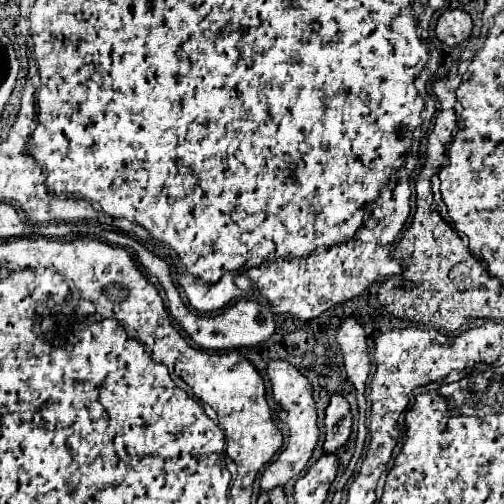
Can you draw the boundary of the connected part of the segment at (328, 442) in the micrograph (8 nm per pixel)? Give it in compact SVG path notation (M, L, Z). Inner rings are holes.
M333 395L325 409L325 453L335 453L351 433L351 411L349 403L341 395Z

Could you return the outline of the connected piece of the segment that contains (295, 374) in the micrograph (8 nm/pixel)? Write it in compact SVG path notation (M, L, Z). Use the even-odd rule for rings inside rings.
M271 361L267 365L267 377L271 381L271 389L273 389L273 399L279 399L281 411L279 411L279 419L283 421L283 425L289 429L289 441L285 445L285 449L281 451L281 455L263 471L261 475L261 491L269 491L275 489L279 485L285 485L291 477L299 475L303 471L303 467L307 465L315 443L319 439L319 427L317 427L317 413L315 413L315 401L311 395L311 385L307 381L305 375L301 375L291 363L287 361Z

